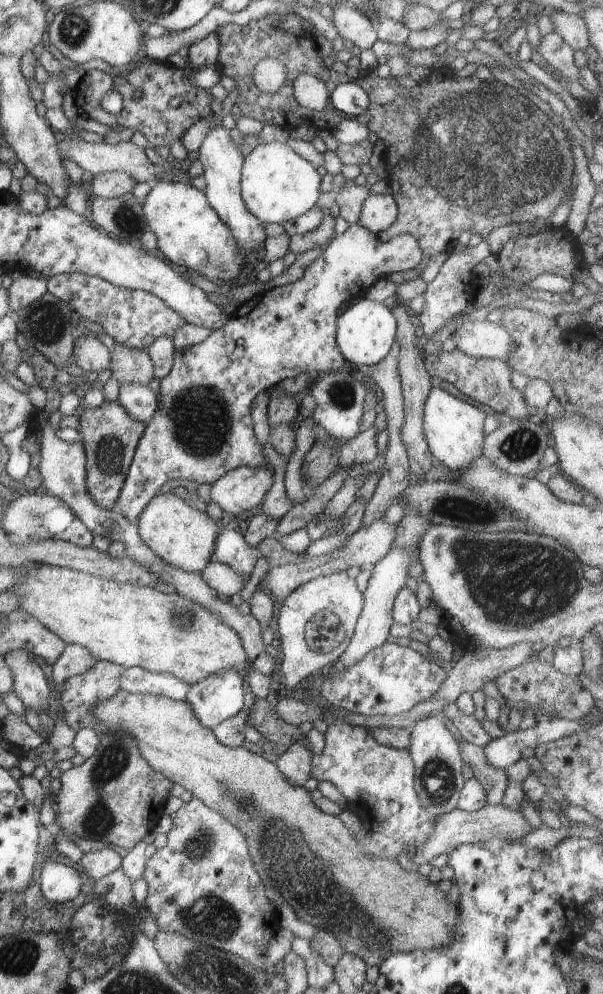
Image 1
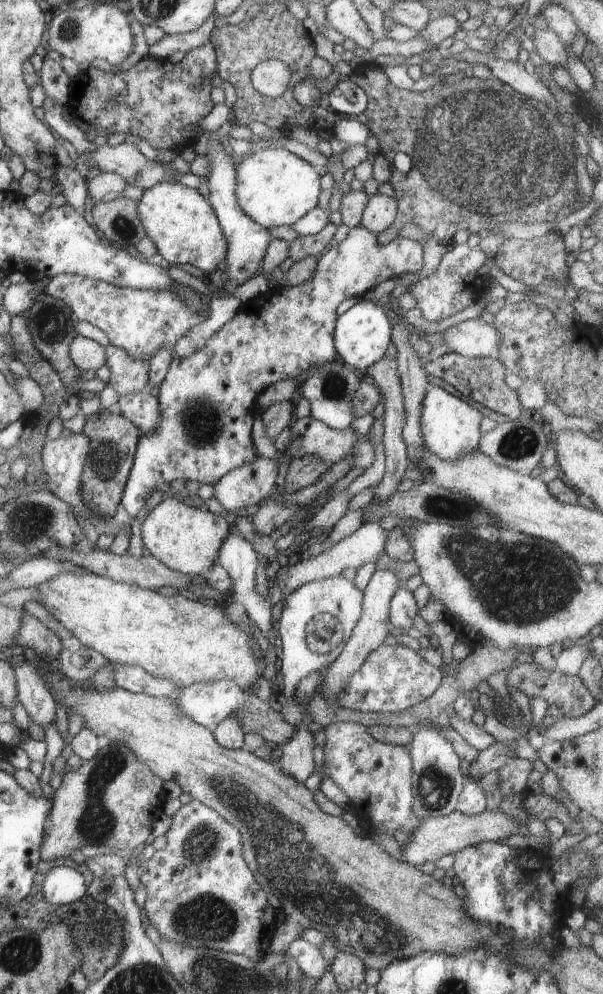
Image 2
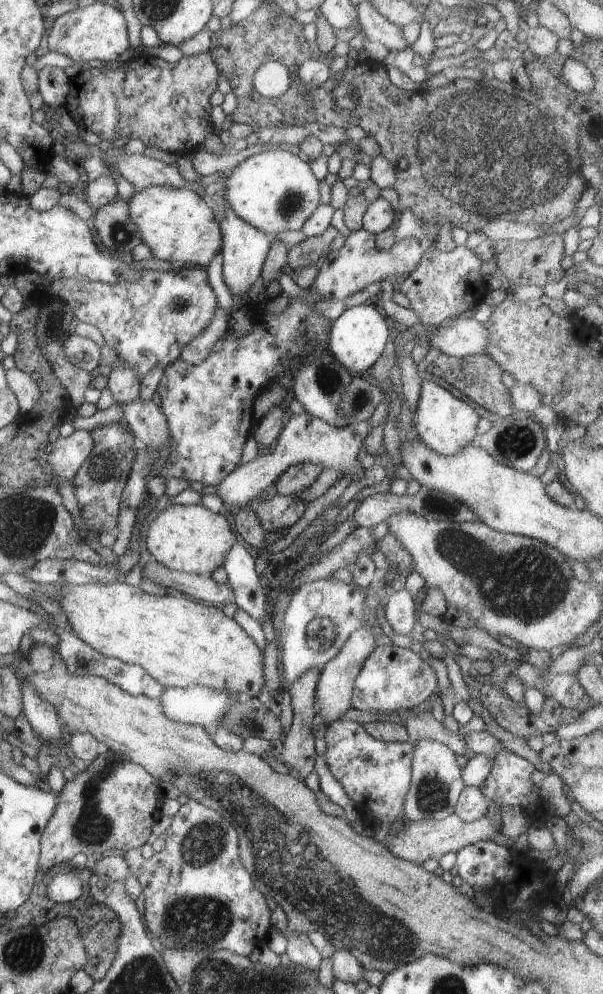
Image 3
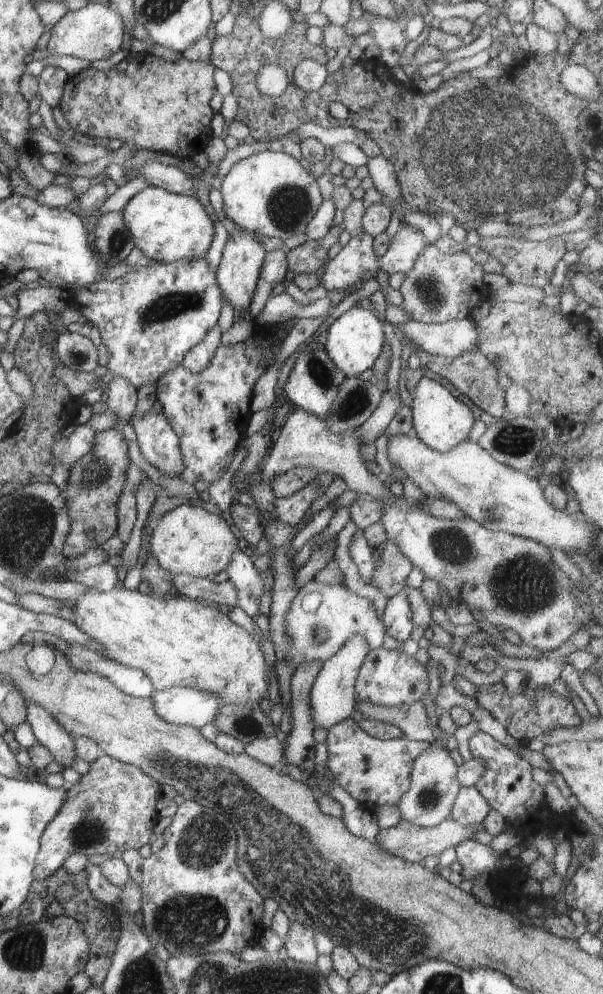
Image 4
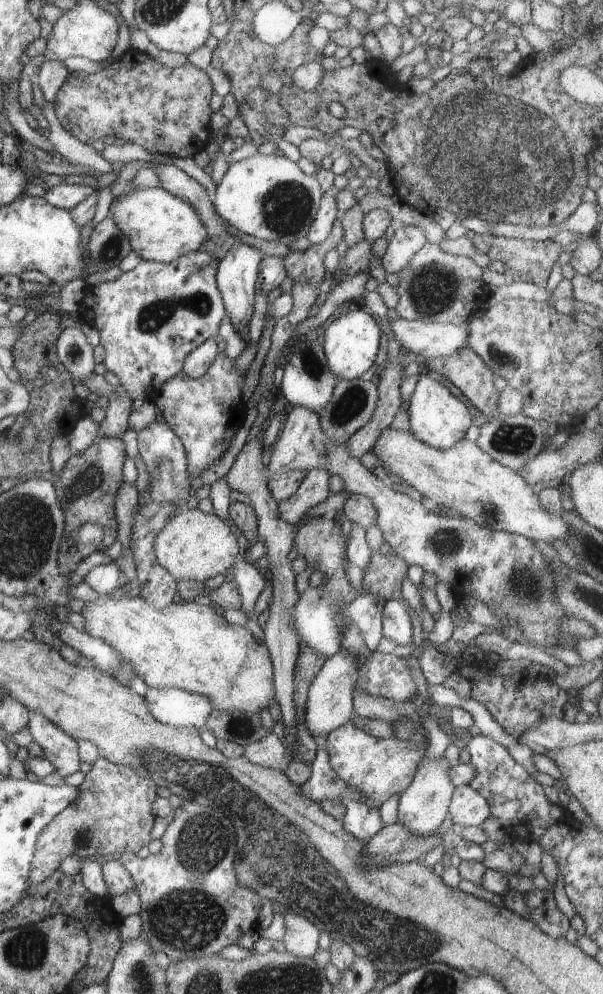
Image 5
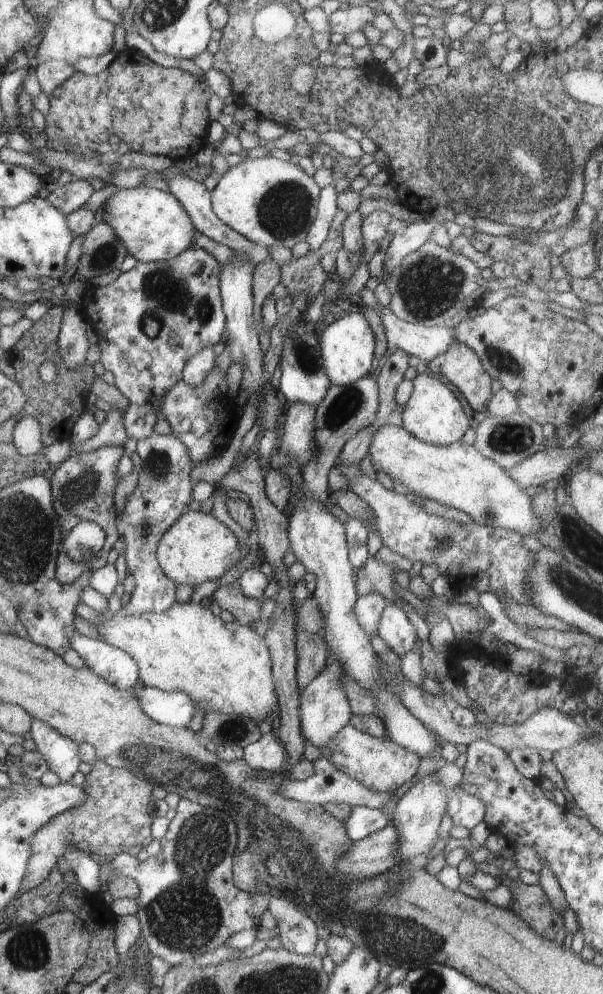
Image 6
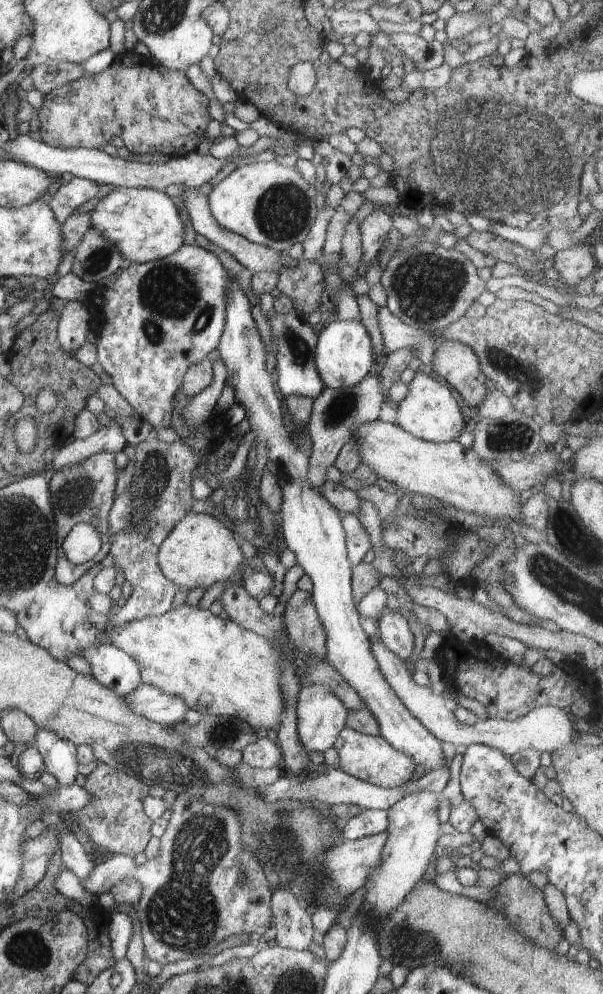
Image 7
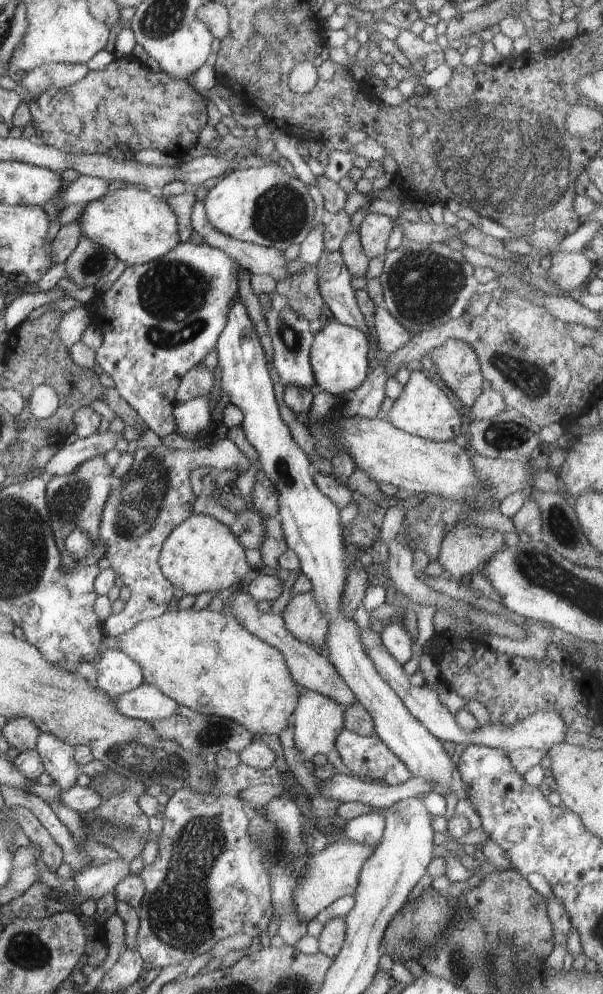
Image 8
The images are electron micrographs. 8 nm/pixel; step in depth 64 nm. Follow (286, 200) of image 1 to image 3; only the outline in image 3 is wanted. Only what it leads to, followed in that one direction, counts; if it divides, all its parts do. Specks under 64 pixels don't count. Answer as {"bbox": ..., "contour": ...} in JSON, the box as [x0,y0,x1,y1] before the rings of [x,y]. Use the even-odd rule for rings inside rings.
{"bbox":[225,148,321,238],"contour":[[[276,148],[262,151],[241,161],[232,170],[232,174],[227,176],[225,194],[236,216],[274,238],[283,230],[302,230],[306,220],[321,205],[318,183],[319,180],[312,173],[310,163],[304,162],[300,154]]]}

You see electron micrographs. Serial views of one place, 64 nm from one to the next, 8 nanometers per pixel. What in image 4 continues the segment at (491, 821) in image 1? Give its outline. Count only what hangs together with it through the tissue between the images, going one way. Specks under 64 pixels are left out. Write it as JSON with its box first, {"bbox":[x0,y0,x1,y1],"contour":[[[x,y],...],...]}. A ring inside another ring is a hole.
{"bbox":[374,818,484,863],"contour":[[[452,818],[442,821],[432,828],[420,828],[401,820],[393,827],[381,829],[374,842],[378,843],[384,852],[389,852],[392,856],[400,857],[402,860],[411,863],[423,863],[426,856],[431,854],[440,856],[446,848],[455,848],[463,840],[471,839],[472,832],[481,829],[484,829],[482,825],[470,825],[467,827]]]}

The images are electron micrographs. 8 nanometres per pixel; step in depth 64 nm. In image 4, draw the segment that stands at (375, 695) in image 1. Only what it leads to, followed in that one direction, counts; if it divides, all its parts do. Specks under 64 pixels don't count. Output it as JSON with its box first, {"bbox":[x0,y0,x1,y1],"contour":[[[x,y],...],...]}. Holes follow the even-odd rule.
{"bbox":[355,647,428,707],"contour":[[[382,647],[368,651],[355,680],[358,701],[370,701],[389,707],[423,700],[426,692],[428,692],[428,679],[425,666],[417,662],[414,656],[396,650],[385,650]]]}

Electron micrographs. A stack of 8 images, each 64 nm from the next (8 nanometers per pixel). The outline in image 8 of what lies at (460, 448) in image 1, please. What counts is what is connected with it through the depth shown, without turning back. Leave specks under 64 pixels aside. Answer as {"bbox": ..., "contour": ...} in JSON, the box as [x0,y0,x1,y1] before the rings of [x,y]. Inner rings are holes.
{"bbox":[388,371,461,441],"contour":[[[425,371],[410,373],[409,381],[389,410],[388,421],[408,434],[433,441],[450,441],[461,434],[460,414],[452,406],[446,392]]]}

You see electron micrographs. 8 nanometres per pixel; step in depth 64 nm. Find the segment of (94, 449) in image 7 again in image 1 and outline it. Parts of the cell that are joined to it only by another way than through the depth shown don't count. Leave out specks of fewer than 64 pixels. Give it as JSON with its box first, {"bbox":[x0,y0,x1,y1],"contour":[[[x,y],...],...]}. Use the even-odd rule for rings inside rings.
{"bbox":[109,343,154,386],"contour":[[[116,343],[112,346],[110,354],[112,362],[109,369],[120,386],[150,384],[154,376],[154,362],[148,350],[138,350],[138,348],[129,348],[126,344]]]}

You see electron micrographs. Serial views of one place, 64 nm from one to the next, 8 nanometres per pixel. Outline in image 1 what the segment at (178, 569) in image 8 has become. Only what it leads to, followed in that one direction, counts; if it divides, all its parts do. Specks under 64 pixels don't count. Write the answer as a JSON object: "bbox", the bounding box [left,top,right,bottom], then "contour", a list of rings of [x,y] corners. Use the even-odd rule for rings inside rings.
{"bbox":[136,492,223,573],"contour":[[[168,492],[152,498],[136,520],[142,542],[168,564],[187,572],[202,573],[212,561],[216,538],[223,530],[222,522],[210,518],[206,512],[199,512],[186,500]]]}

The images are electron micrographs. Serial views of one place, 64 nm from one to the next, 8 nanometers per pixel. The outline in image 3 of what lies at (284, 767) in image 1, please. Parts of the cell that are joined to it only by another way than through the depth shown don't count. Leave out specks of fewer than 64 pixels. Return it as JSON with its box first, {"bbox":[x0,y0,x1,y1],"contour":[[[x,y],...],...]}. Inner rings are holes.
{"bbox":[280,667,321,779],"contour":[[[318,667],[308,669],[302,673],[290,685],[291,709],[293,709],[293,721],[290,731],[282,738],[282,753],[280,761],[288,764],[292,774],[298,778],[305,779],[311,772],[314,772],[317,759],[315,751],[315,735],[312,733],[312,720],[316,716],[315,690],[321,673]]]}

